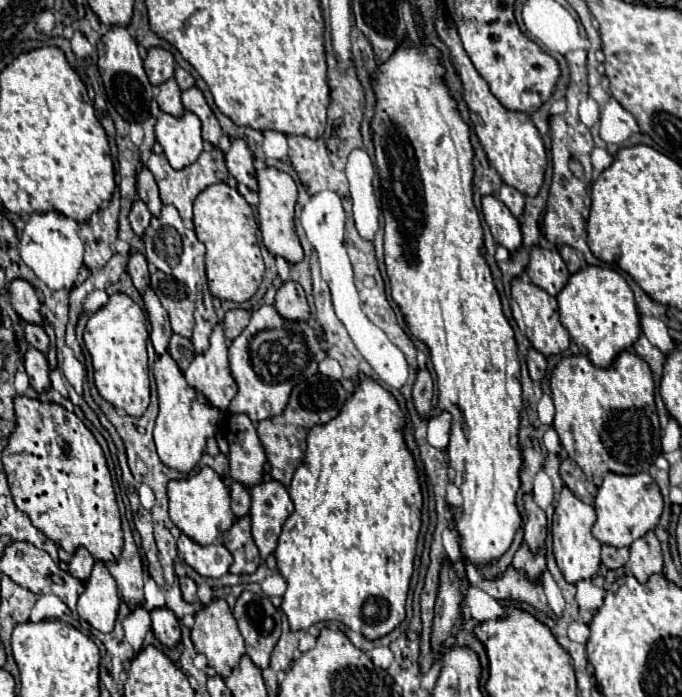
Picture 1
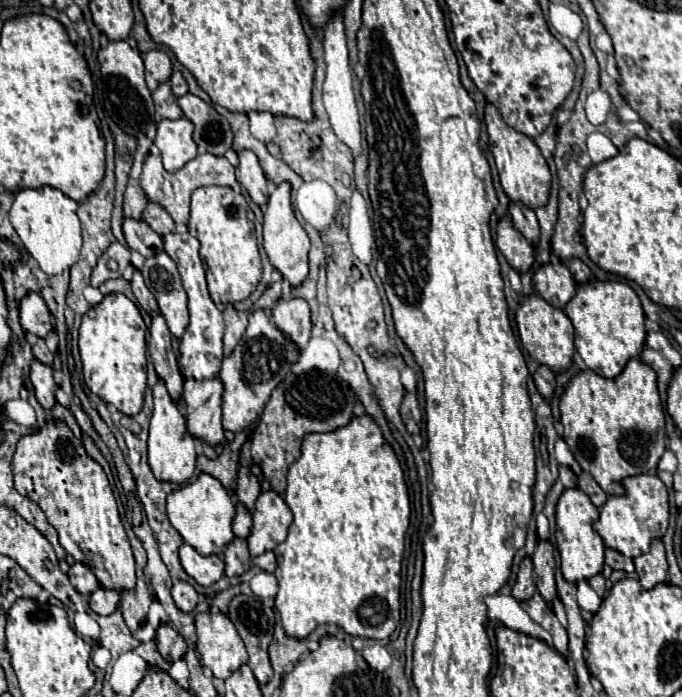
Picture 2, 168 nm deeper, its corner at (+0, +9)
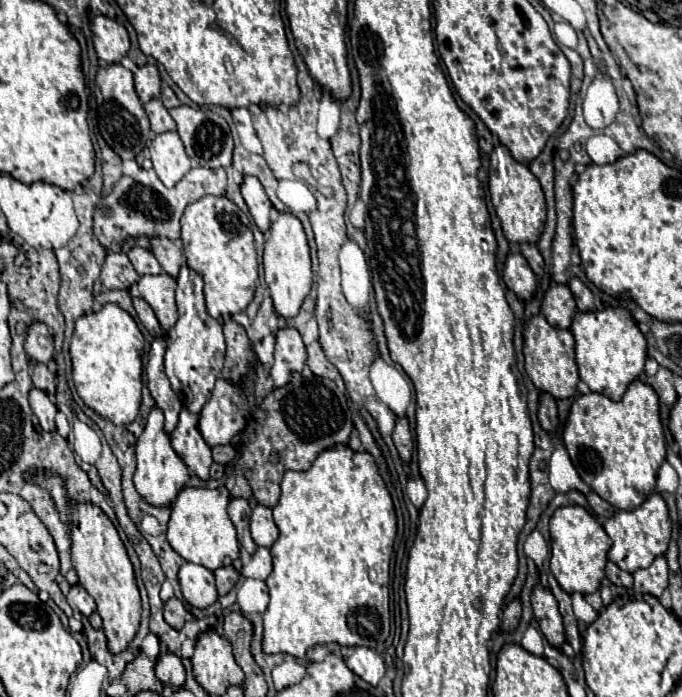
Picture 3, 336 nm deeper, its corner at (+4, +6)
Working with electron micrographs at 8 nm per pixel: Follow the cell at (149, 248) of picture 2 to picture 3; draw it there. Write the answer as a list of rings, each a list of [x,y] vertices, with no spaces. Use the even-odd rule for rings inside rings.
[[[140,246],[130,248],[128,250],[128,258],[134,264],[138,274],[160,274],[162,272],[162,266],[158,264],[156,256],[146,248],[140,248]]]

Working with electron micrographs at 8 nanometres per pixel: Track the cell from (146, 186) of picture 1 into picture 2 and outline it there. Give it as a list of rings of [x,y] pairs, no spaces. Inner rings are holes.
[[[148,203],[146,207],[146,213],[144,213],[144,221],[152,227],[152,231],[156,231],[160,237],[164,237],[166,233],[174,233],[176,227],[174,227],[174,221],[172,217],[156,203]]]

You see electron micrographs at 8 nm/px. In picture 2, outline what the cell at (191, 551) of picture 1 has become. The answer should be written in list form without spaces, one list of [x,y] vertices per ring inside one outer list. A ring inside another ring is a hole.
[[[190,545],[180,547],[180,563],[184,571],[202,587],[216,583],[224,575],[224,561],[218,555],[202,557]]]

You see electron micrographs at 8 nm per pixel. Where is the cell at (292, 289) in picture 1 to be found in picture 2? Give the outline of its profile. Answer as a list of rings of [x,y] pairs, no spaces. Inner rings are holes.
[[[280,299],[272,313],[272,321],[278,329],[282,329],[282,333],[286,333],[286,337],[290,337],[290,341],[294,341],[294,345],[298,345],[298,349],[308,343],[312,323],[310,309],[304,299]]]

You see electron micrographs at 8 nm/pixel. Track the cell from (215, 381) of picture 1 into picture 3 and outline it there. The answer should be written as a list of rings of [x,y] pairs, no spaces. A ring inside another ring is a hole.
[[[186,406],[180,412],[176,430],[172,432],[172,444],[184,464],[202,480],[208,480],[208,470],[212,464],[212,454],[198,430],[198,414],[190,412]]]

